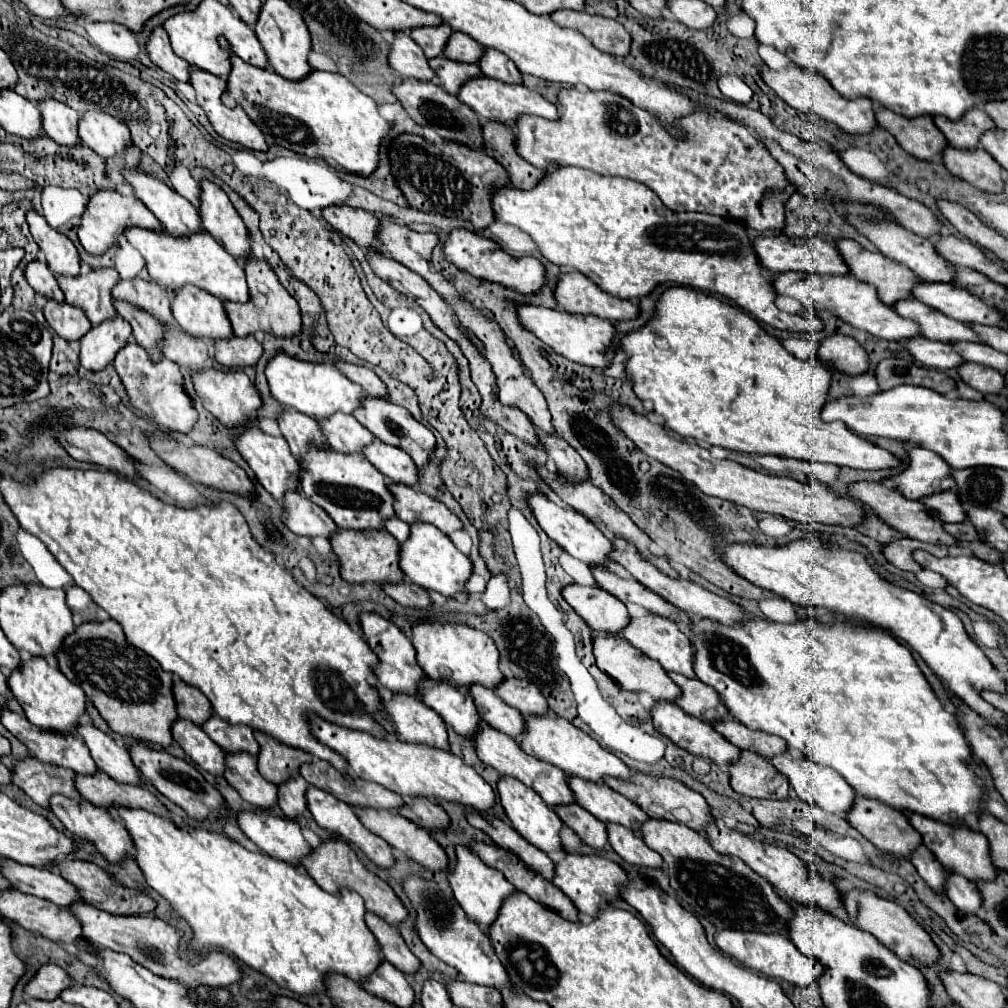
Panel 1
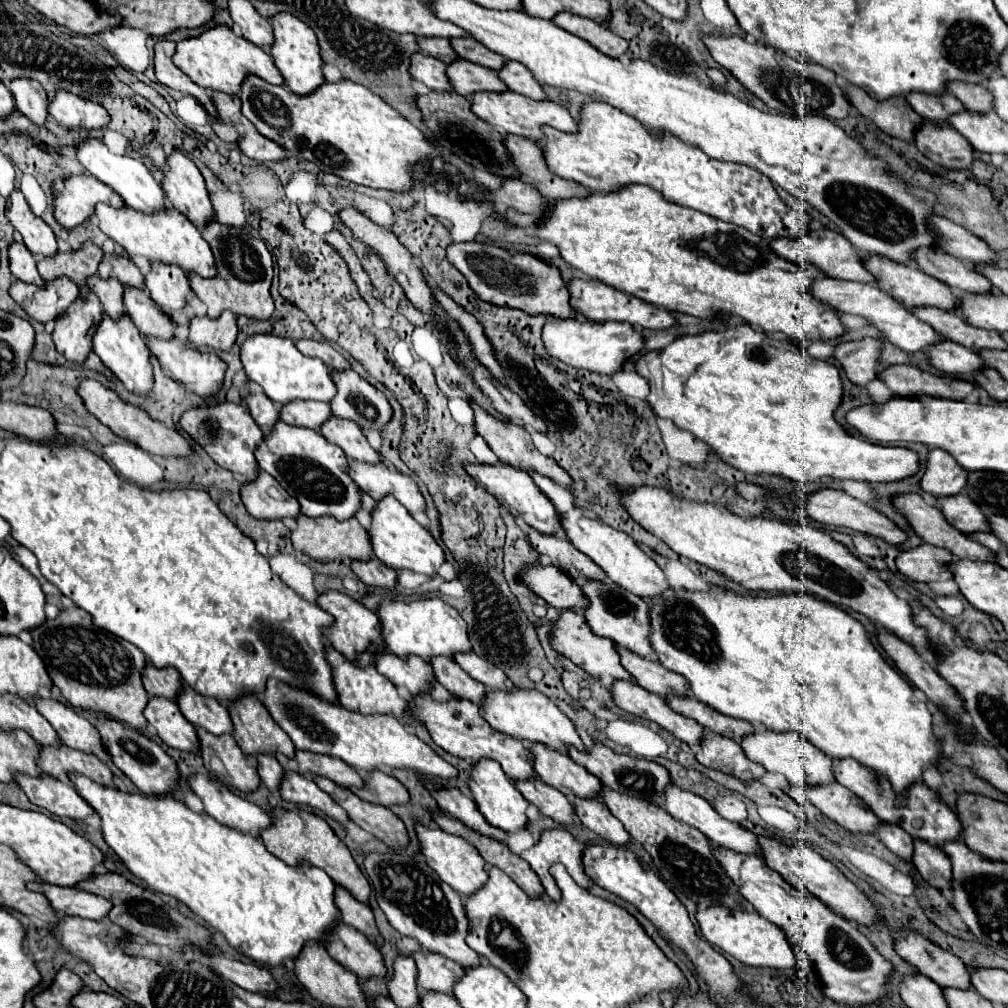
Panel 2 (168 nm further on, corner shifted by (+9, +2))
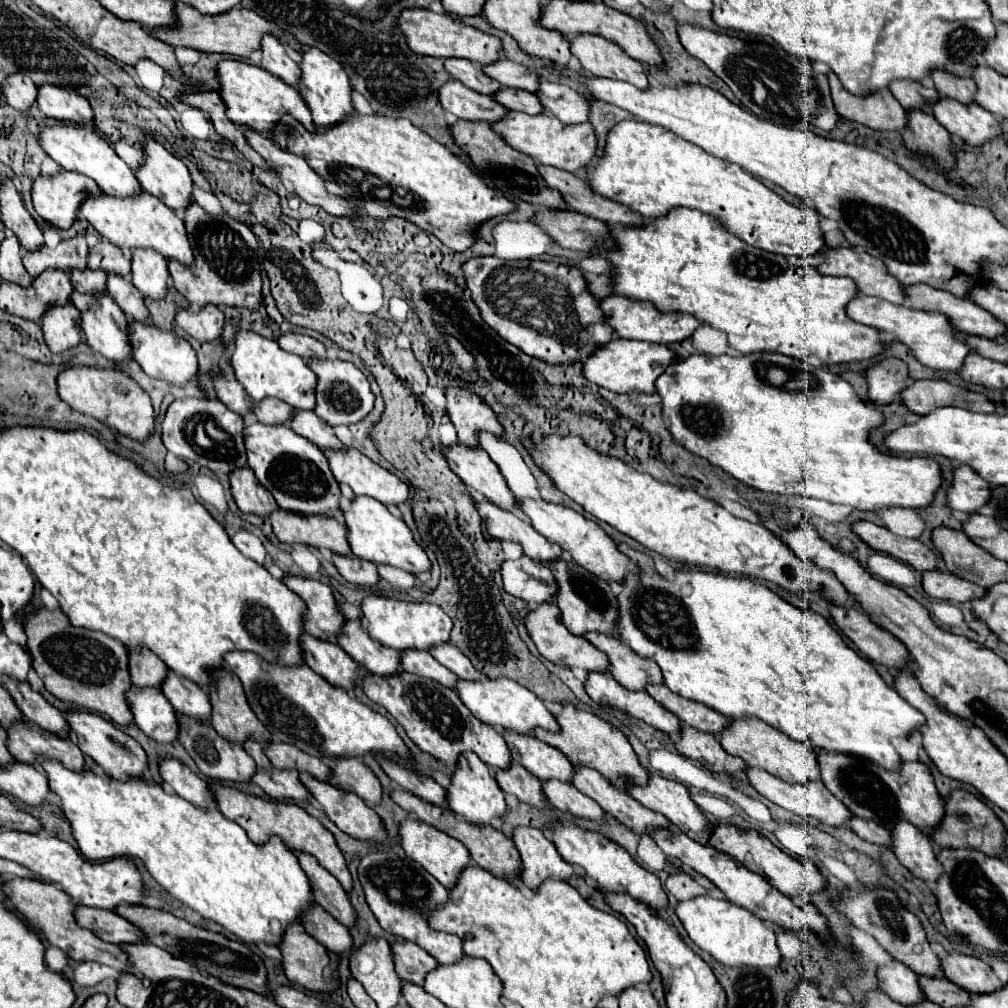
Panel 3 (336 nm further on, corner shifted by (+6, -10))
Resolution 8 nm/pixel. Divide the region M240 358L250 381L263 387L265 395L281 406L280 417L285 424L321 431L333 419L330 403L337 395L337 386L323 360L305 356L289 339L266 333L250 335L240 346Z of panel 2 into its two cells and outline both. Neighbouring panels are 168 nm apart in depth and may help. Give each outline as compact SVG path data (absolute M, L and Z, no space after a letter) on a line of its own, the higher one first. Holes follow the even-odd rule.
M266 333L250 335L240 346L240 358L250 381L263 387L265 395L280 406L295 400L331 403L337 395L329 366L321 359L302 354L289 339Z
M295 400L293 403L282 405L281 421L293 427L312 428L314 431L321 431L328 420L332 420L334 414L330 403L320 401Z

